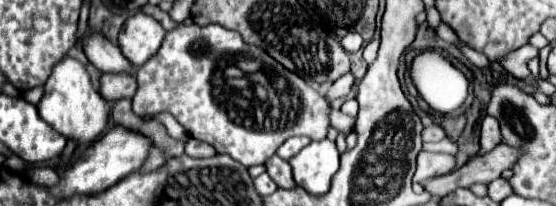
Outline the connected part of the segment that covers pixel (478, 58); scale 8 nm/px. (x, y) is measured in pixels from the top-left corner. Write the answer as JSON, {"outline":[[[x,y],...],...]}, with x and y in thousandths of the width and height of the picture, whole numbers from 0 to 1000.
{"outline":[[[829,209],[833,228],[826,228],[829,248],[833,248],[833,267],[854,316],[854,325],[865,325],[865,335],[872,335],[872,325],[879,325],[879,286],[869,267],[869,257],[862,257],[862,248],[847,248],[836,209]]]}

